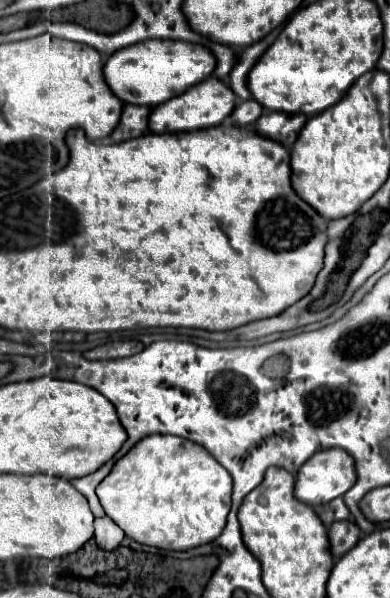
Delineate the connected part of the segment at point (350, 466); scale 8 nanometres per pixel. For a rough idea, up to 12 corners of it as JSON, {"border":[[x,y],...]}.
{"border":[[343,448],[315,452],[297,474],[295,496],[311,506],[357,482]]}

